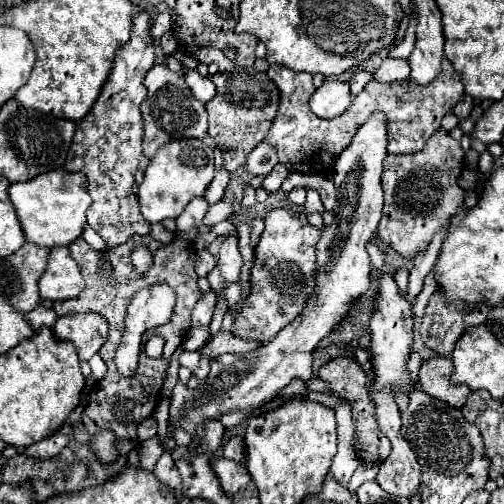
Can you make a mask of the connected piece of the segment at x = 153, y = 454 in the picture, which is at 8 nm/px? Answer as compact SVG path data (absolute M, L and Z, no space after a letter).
M152 437L152 439L144 441L144 443L140 443L140 445L138 445L138 457L140 457L138 467L140 467L142 471L152 473L152 471L154 471L154 465L156 465L156 461L160 459L162 453L164 453L164 451L162 451L162 447L158 445L158 437Z

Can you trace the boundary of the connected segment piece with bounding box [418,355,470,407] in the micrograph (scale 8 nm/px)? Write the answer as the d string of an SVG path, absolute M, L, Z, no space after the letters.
M434 355L422 363L418 385L424 393L440 401L446 401L452 407L462 407L466 403L470 389L466 385L450 385L450 373L452 373L452 359Z

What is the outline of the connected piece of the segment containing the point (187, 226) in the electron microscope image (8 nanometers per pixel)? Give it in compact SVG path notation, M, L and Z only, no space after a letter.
M196 197L188 203L188 207L182 211L182 215L176 219L176 235L184 235L198 227L202 223L202 217L208 209L208 203L204 197Z

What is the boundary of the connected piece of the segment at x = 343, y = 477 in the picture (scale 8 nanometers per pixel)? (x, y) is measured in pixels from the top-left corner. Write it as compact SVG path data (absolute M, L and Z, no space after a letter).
M346 403L344 407L336 409L336 421L338 421L338 453L332 459L330 471L334 473L334 479L348 487L352 473L360 465L354 445L352 445L352 435L354 435L354 425L352 425L352 415L350 415L350 405Z

